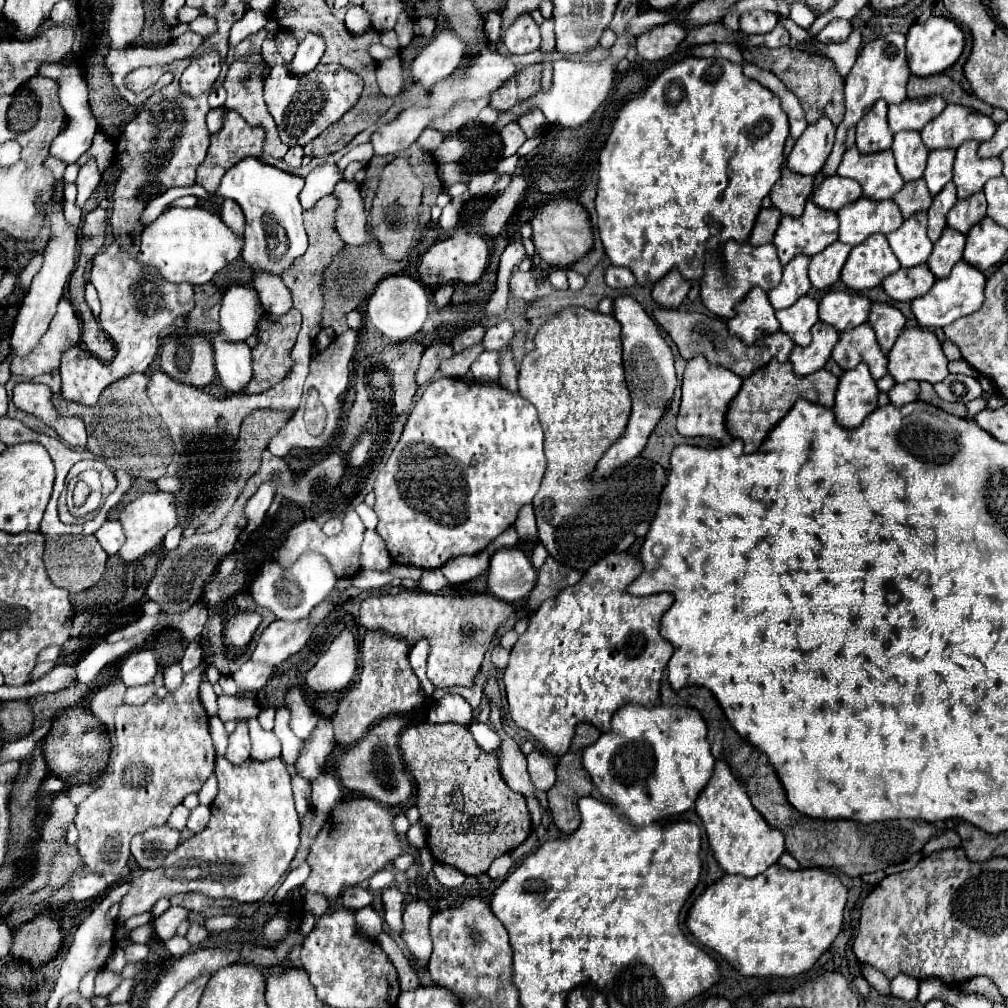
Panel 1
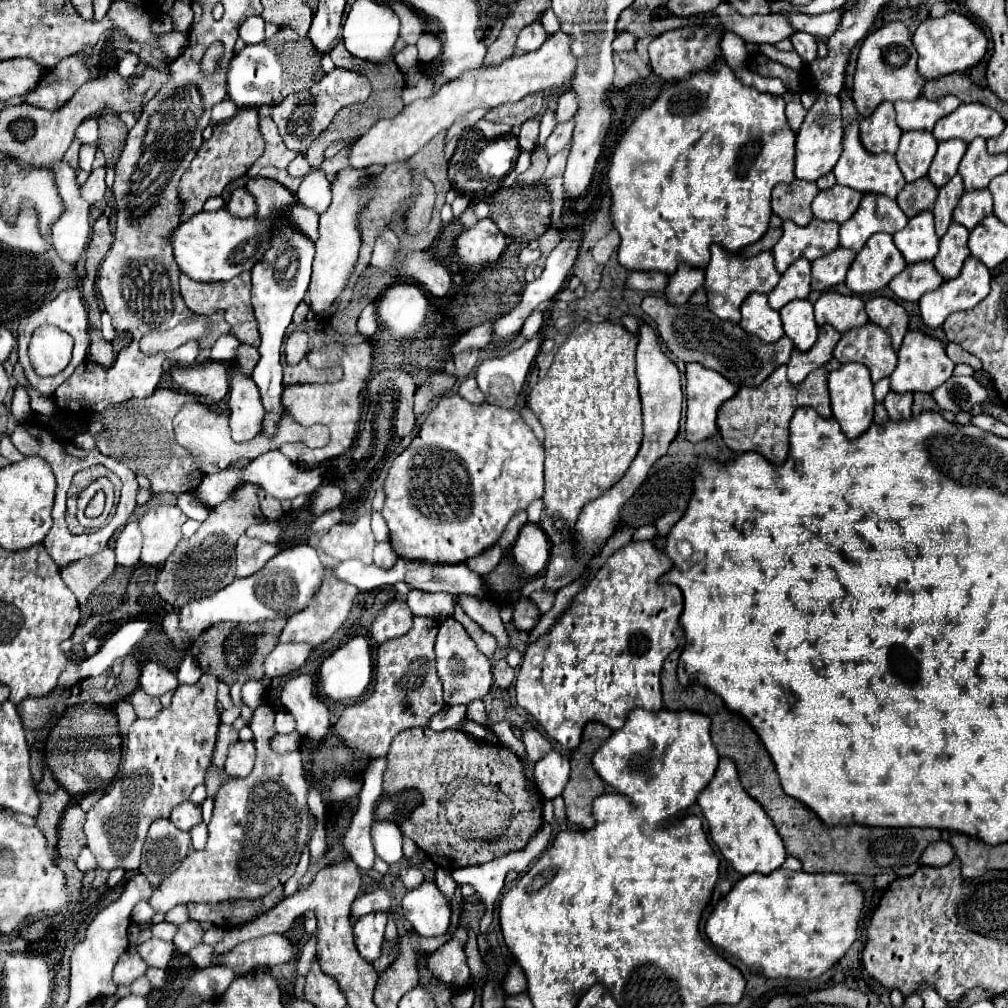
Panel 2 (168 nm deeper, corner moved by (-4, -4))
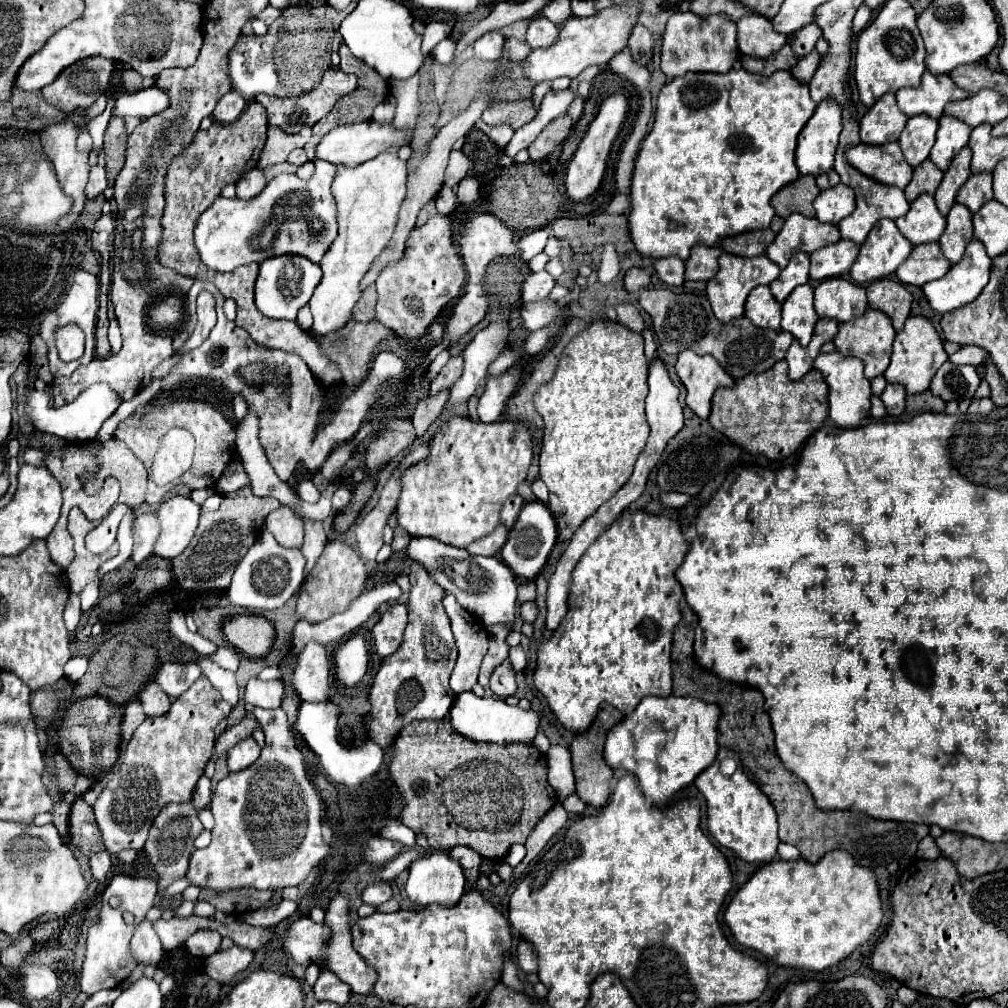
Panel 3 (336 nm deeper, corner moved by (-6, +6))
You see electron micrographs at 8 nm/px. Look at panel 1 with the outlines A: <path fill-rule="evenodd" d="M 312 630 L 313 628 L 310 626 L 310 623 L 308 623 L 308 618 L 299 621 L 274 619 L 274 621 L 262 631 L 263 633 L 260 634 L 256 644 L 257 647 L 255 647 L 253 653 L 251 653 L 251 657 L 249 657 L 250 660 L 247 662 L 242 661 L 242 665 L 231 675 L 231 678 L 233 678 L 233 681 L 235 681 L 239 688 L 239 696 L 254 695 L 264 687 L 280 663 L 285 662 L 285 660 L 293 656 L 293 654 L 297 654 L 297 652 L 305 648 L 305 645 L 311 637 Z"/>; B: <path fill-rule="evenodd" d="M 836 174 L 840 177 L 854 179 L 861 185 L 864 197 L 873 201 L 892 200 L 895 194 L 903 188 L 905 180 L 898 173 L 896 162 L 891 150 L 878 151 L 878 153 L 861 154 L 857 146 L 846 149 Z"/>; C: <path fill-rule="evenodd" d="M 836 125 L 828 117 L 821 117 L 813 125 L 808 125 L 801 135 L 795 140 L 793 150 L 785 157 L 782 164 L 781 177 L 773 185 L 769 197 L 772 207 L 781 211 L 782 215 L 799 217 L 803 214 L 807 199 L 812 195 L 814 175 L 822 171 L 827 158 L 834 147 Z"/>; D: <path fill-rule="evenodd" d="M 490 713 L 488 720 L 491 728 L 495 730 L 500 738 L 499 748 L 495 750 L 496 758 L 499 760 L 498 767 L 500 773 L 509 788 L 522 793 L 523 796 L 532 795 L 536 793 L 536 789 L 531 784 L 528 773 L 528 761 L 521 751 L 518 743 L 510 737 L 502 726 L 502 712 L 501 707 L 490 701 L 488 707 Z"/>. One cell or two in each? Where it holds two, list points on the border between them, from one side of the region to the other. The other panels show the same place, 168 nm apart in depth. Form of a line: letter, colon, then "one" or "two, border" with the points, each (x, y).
A: two, border (250, 659), (253, 663), (264, 663), (274, 669)
B: one
C: two, border (785, 162), (794, 172), (813, 176)
D: one

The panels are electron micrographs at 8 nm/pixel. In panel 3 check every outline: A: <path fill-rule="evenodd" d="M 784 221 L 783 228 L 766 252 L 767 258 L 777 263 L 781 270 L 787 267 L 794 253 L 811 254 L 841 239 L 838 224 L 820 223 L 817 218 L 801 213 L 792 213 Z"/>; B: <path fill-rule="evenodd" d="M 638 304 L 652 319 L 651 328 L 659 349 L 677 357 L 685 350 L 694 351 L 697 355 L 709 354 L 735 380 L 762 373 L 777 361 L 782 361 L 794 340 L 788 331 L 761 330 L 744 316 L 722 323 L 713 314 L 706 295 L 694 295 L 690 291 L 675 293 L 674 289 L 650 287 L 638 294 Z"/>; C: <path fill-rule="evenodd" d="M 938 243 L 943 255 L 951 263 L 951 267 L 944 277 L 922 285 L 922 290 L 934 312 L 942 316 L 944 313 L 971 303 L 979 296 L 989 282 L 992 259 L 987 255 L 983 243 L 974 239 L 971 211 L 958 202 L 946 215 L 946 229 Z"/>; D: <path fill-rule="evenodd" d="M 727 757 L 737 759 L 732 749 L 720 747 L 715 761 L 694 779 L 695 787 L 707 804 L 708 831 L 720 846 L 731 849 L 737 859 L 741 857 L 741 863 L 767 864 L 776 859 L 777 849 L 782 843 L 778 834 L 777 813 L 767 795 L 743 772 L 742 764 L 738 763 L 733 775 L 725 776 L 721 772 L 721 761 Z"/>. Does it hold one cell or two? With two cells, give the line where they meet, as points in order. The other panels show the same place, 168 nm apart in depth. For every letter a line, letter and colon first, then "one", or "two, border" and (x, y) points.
A: one
B: one
C: two, border (973, 237), (967, 243), (964, 253), (958, 261), (951, 264)
D: one

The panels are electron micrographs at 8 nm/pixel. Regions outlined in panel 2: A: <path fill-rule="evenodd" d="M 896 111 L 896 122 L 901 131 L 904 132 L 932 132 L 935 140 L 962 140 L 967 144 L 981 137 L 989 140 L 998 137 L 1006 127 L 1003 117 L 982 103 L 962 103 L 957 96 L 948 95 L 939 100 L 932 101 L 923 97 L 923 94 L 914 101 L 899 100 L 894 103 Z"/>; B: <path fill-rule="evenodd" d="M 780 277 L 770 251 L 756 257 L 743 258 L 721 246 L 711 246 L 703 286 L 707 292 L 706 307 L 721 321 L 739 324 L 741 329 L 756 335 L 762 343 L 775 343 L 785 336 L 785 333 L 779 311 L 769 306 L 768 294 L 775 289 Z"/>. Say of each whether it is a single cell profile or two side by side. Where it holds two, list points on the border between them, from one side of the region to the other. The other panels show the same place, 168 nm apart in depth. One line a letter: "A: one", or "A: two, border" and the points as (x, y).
A: two, border (962, 104), (951, 113), (943, 116), (934, 125), (932, 132)
B: two, border (767, 294), (753, 292), (740, 304), (739, 323)

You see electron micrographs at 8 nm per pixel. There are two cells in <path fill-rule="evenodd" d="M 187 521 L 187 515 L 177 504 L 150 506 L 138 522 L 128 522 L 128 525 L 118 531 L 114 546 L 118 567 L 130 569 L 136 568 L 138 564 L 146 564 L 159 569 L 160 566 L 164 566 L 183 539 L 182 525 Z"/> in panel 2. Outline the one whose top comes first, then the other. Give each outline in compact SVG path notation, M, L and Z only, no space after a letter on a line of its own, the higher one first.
M177 504L150 506L138 521L144 537L140 564L158 569L164 566L183 539L182 525L187 521Z
M137 521L128 522L118 531L114 546L118 567L130 569L140 564L143 540L143 532Z

